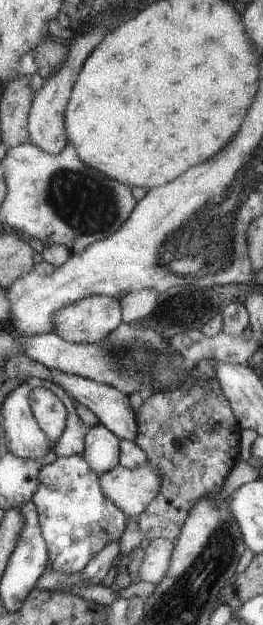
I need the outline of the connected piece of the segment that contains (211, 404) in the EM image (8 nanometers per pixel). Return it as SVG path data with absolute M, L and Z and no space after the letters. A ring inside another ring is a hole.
M216 359L200 361L193 366L192 375L199 380L190 379L187 383L191 387L183 384L180 388L168 392L152 392L145 396L142 407L136 411L136 421L138 425L138 435L134 443L146 453L149 464L156 473L162 477L163 487L158 491L148 507L139 515L138 525L144 539L164 538L176 541L190 509L194 508L194 503L204 497L204 495L217 495L222 491L228 473L241 455L241 432L243 429L234 415L226 396L222 394L221 385L216 379L214 371Z

